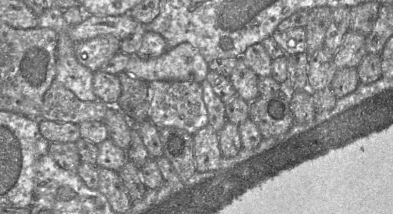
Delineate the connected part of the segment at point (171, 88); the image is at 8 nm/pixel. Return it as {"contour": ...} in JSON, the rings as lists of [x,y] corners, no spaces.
{"contour":[[[151,81],[148,120],[158,129],[172,127],[193,135],[207,126],[208,114],[202,97],[200,83],[194,81]]]}

